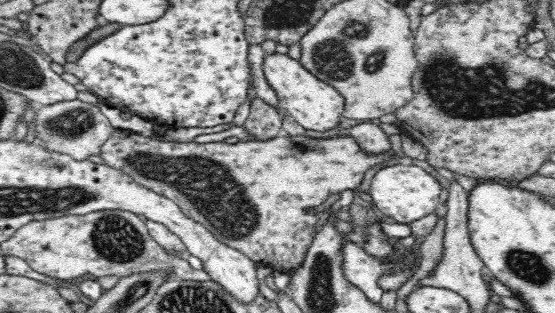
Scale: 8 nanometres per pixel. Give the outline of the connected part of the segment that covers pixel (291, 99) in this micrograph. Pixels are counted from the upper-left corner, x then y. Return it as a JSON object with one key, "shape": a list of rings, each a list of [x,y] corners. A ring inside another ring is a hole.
{"shape":[[[275,52],[265,55],[263,74],[278,97],[278,107],[285,109],[301,127],[313,131],[329,131],[339,127],[345,109],[345,98],[328,83],[317,79],[299,60]]]}

